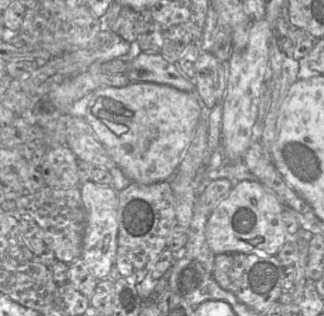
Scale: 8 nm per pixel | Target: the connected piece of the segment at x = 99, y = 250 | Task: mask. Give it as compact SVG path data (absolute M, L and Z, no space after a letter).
M87 181L80 185L81 198L86 212L86 227L82 242L81 258L99 280L105 279L116 265L118 247L118 192L111 185L98 185Z

